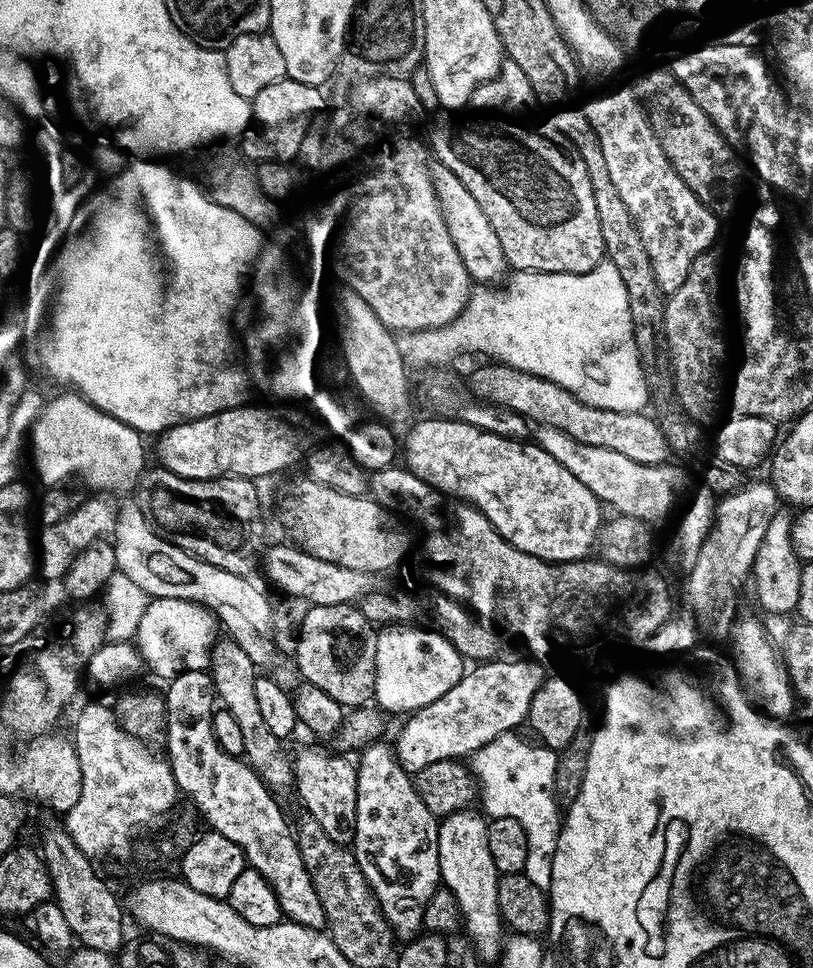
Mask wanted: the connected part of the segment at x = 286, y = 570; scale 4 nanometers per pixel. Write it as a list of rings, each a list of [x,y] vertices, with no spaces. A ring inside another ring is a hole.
[[[273,543],[264,553],[262,561],[262,572],[281,588],[281,593],[289,596],[305,596],[311,605],[336,606],[356,604],[364,595],[378,588],[377,573],[350,570],[350,566],[326,562],[322,558],[311,556],[303,547],[293,544]]]

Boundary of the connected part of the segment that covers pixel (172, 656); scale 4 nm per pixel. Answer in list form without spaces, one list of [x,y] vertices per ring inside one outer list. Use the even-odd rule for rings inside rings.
[[[152,598],[146,614],[142,614],[142,622],[138,622],[134,643],[150,668],[163,678],[171,678],[180,672],[202,672],[209,667],[212,647],[218,639],[216,628],[216,612],[202,604],[182,598]]]

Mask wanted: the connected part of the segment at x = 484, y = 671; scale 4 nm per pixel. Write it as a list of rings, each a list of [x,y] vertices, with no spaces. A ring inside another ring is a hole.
[[[497,658],[469,667],[460,680],[434,702],[411,713],[394,739],[396,760],[409,774],[430,762],[471,757],[480,747],[503,732],[519,729],[528,718],[530,702],[546,678],[539,659]]]

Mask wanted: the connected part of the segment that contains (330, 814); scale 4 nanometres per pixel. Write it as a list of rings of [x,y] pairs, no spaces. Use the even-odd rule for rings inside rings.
[[[300,748],[294,752],[294,789],[300,795],[300,800],[304,803],[303,811],[330,834],[334,842],[347,845],[352,838],[354,822],[356,821],[356,764],[347,755],[335,754],[331,756],[328,752],[319,752],[316,748]]]

